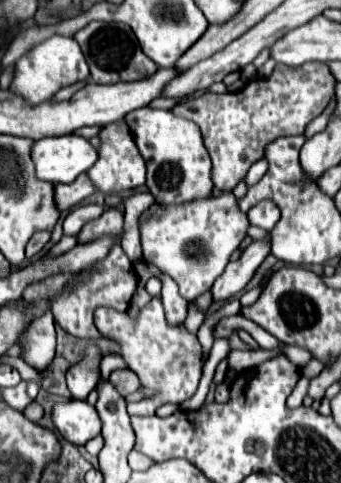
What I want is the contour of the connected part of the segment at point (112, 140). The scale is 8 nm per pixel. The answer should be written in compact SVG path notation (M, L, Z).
M111 122L101 128L99 140L101 140L101 146L97 150L99 158L93 164L93 168L89 168L89 172L87 172L91 184L95 186L95 192L117 194L123 190L143 186L145 184L145 160L143 160L139 148L135 146L135 140L129 132L129 126L125 122Z

